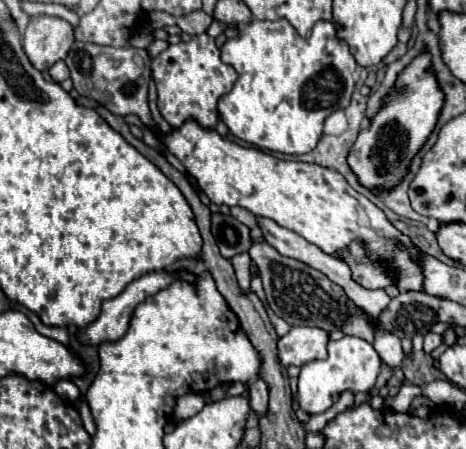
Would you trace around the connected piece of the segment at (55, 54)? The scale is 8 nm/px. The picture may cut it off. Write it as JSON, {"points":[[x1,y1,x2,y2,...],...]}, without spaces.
{"points":[[39,17,29,21,23,35,23,49,35,69,47,71,57,61,67,57,73,41,73,27,67,21]]}

